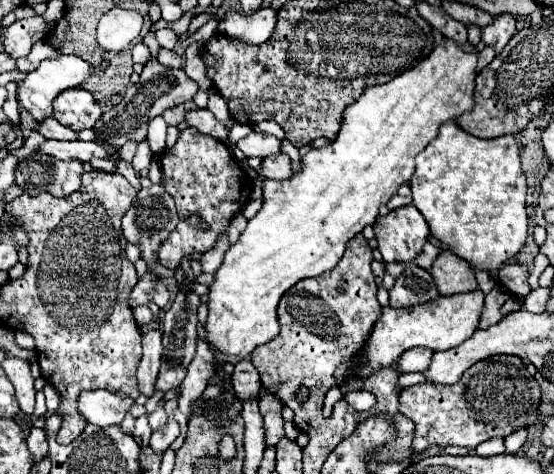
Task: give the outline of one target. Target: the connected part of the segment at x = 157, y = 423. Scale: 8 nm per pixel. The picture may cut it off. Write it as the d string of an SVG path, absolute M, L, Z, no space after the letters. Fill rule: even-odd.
M160 401L158 407L156 407L156 411L150 413L150 427L152 427L152 431L154 431L154 429L158 429L158 427L162 427L162 425L166 425L166 423L168 423L168 415L166 415L166 411L164 411L164 401Z

